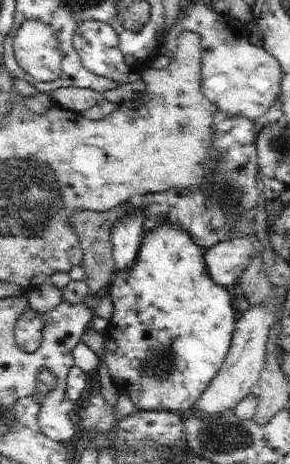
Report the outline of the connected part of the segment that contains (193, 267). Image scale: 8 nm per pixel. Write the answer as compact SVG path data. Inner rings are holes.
M165 220L143 232L135 264L116 270L110 283L113 312L108 320L109 327L102 334L105 348L100 360L107 365L115 388L129 395L133 409L188 413L221 370L238 313L231 303L231 294L210 277L204 254L205 249L197 246L184 230L170 226Z

